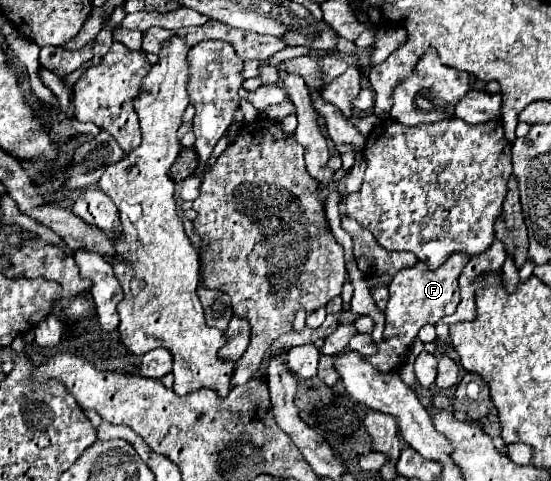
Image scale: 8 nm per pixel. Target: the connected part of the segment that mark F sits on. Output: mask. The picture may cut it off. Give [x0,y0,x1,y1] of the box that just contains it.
[373,254,469,372]

